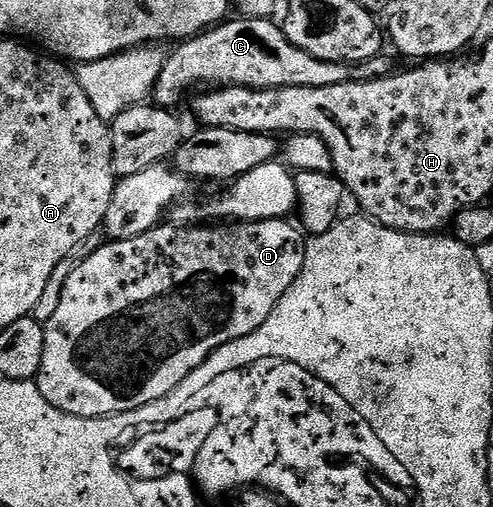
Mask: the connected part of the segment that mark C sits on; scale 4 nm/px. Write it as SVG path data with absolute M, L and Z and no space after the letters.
M229 18L201 32L199 36L189 36L187 40L179 41L173 48L176 49L165 55L162 74L158 74L154 93L155 103L169 110L177 107L175 104L187 94L188 88L325 88L347 84L349 81L378 80L389 75L394 68L384 54L351 67L314 58L314 54L298 50L298 46L294 46L290 38L286 38L283 27L275 19Z

